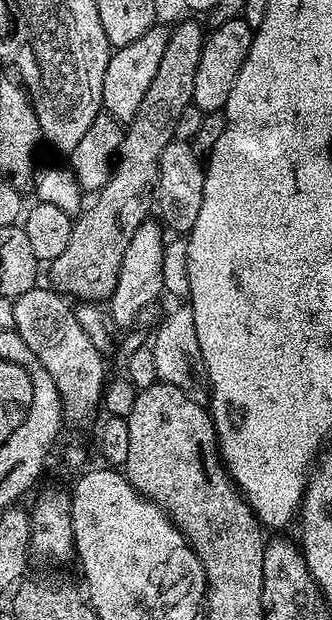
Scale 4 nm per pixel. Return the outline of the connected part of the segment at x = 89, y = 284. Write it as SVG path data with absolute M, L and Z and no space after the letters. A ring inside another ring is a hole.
M191 19L172 26L170 32L169 45L165 45L165 53L141 101L141 109L137 109L130 123L126 124L111 176L94 196L95 204L91 208L88 206L72 222L69 245L65 245L61 257L50 260L50 286L72 300L107 301L111 298L130 237L152 214L161 153L165 153L165 145L175 139L177 117L181 117L181 112L192 102L197 61L201 61L205 38L205 27L203 31L202 25Z

